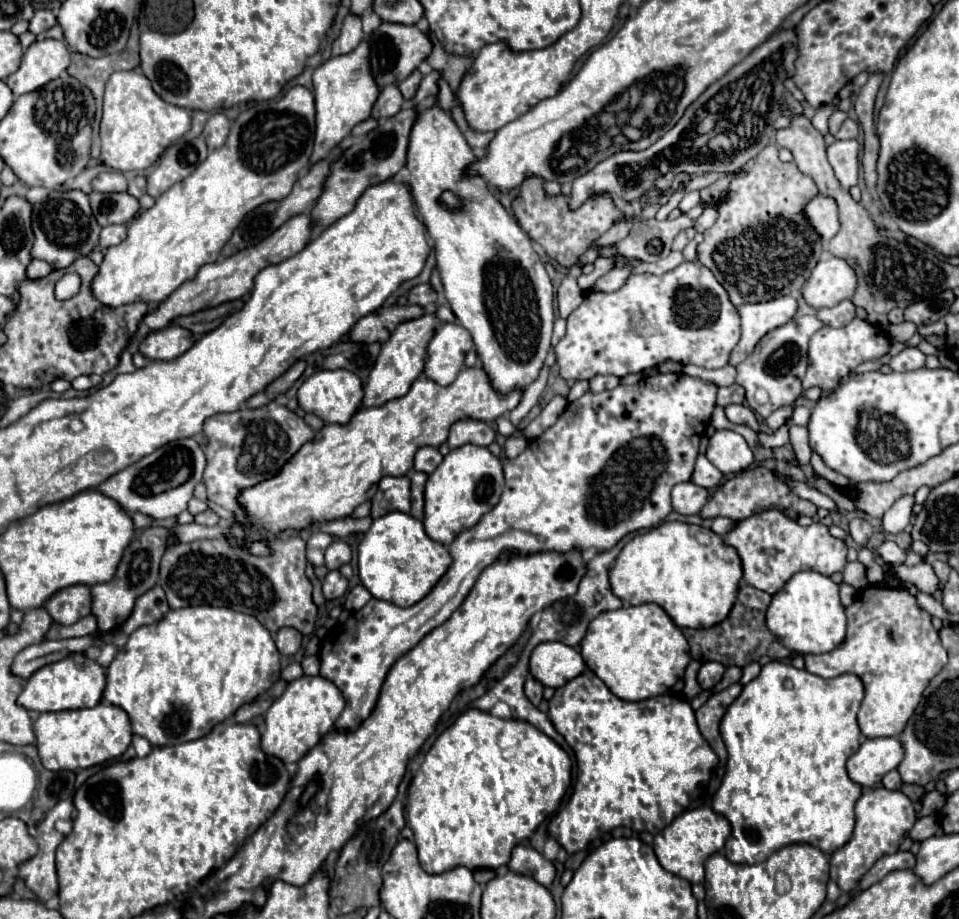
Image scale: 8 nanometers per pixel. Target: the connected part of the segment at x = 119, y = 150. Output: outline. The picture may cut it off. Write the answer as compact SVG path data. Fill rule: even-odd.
M114 72L106 82L104 108L100 122L100 160L120 172L144 170L182 134L190 130L190 112L186 108L164 102L150 86L150 80L136 72Z

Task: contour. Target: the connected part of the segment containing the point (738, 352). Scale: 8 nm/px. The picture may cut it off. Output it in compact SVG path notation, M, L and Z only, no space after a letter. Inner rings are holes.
M780 296L778 300L762 304L744 304L742 308L738 308L738 314L742 318L742 338L730 354L730 364L738 366L740 362L744 362L746 356L758 344L758 340L766 332L786 324L786 320L790 320L794 312L796 300L792 296Z

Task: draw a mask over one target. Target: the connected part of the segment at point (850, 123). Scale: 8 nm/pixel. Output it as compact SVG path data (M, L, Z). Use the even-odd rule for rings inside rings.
M846 118L840 130L836 132L838 140L848 140L848 138L858 138L858 124L852 118Z

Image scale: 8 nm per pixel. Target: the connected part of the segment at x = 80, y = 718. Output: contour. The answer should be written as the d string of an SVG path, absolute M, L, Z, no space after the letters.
M98 704L84 710L44 712L34 722L36 748L44 768L48 770L78 770L90 768L114 758L120 758L132 740L130 720L122 708L112 704Z

